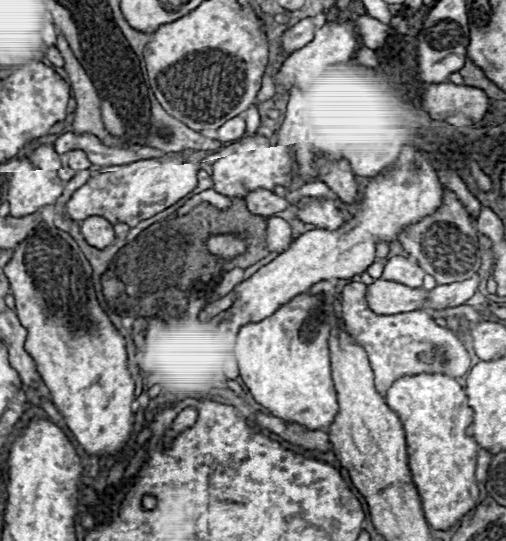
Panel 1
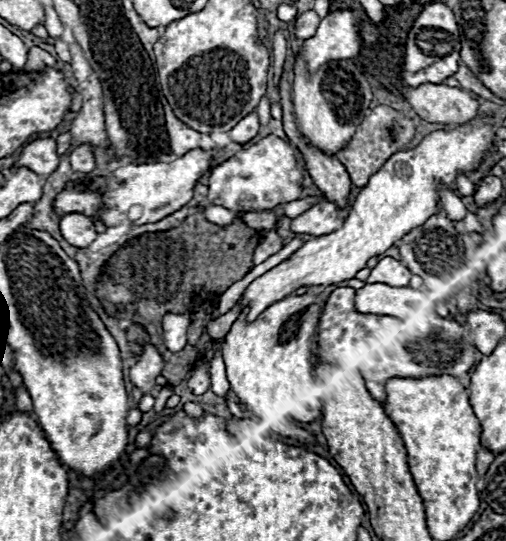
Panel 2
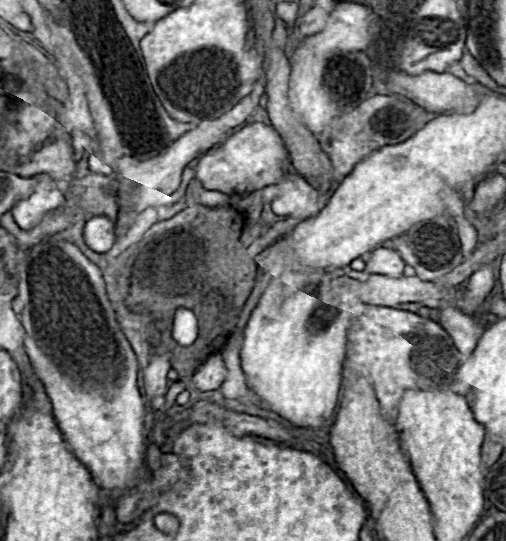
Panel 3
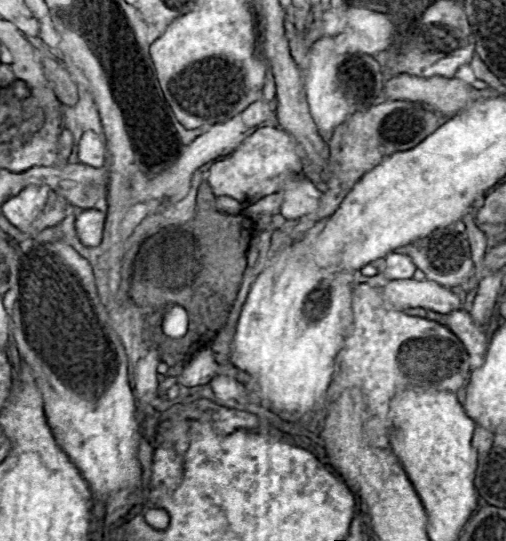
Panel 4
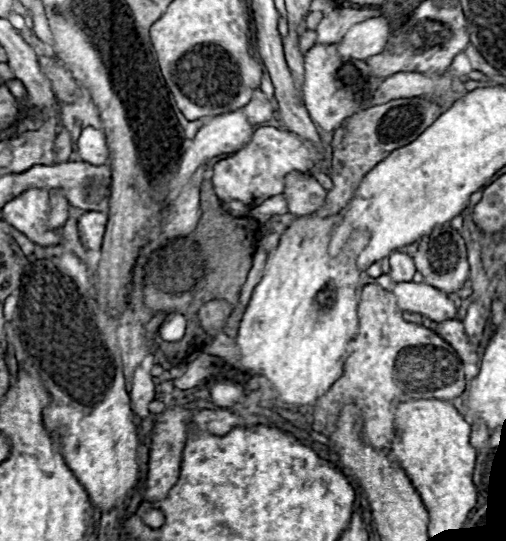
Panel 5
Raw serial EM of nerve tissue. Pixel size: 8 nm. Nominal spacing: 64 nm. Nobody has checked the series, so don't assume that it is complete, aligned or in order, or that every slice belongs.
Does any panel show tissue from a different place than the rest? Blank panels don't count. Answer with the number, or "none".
none

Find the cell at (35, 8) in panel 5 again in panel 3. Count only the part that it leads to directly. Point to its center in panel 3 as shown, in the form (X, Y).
(42, 33)

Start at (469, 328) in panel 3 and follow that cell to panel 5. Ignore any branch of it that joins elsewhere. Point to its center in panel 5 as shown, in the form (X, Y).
(452, 332)

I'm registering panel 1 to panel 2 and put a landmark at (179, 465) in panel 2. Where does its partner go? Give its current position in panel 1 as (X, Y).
(184, 455)

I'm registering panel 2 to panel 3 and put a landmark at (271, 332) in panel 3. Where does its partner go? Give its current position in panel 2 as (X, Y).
(251, 337)

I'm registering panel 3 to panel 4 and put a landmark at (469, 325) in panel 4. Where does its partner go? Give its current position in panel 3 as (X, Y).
(459, 320)

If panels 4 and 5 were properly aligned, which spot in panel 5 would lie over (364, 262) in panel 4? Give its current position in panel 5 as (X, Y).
(369, 261)

